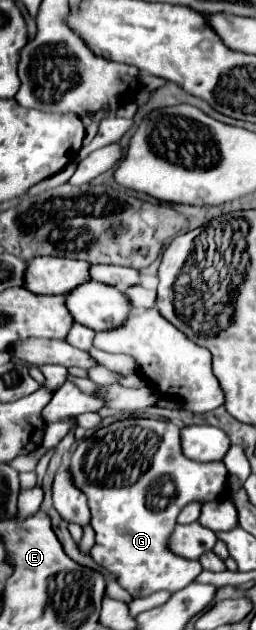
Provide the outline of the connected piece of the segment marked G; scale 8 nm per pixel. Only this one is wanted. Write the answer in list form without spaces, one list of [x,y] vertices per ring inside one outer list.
[[[124,419],[108,427],[100,427],[88,439],[82,439],[76,451],[70,457],[70,473],[74,487],[78,487],[88,497],[88,507],[92,511],[92,529],[95,533],[95,544],[90,551],[92,559],[112,573],[122,589],[132,597],[146,597],[154,591],[168,589],[178,591],[194,581],[202,571],[198,561],[186,561],[178,555],[172,555],[166,547],[170,533],[174,531],[178,513],[192,501],[208,503],[226,497],[226,479],[228,471],[222,461],[198,463],[190,461],[180,451],[178,441],[180,427],[172,421],[158,419]]]

